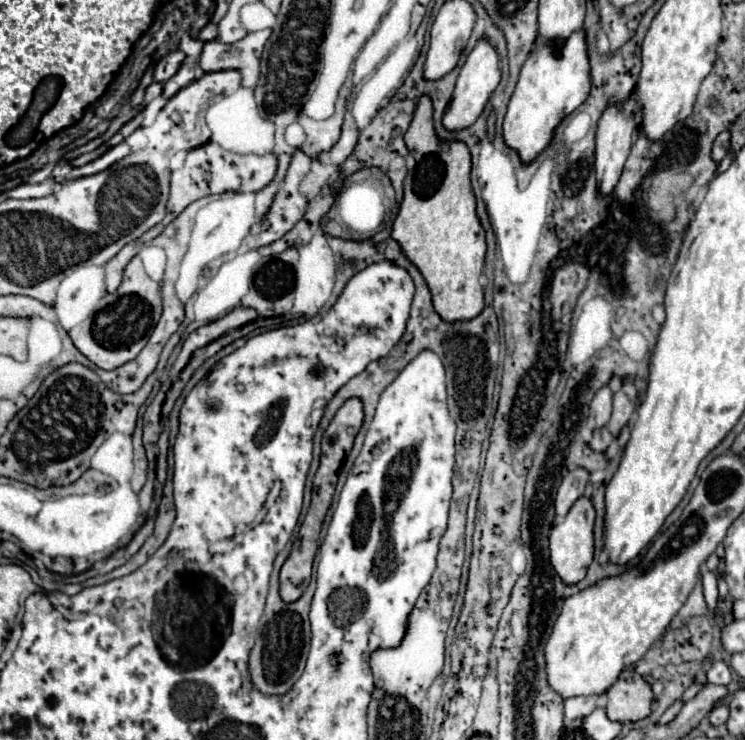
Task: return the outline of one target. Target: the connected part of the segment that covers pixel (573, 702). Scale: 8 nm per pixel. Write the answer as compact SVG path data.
M576 696L564 702L564 720L576 720L576 718L586 718L594 708L596 696Z

